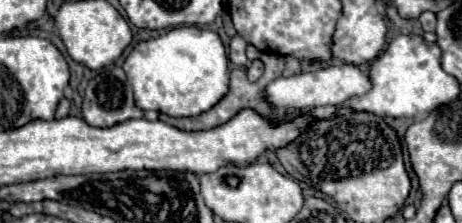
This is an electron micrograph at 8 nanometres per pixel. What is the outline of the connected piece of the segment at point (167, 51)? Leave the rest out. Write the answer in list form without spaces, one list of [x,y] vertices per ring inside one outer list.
[[[176,27],[164,35],[138,43],[124,61],[126,77],[134,89],[136,107],[142,111],[154,109],[170,117],[194,117],[214,107],[228,93],[228,57],[218,33],[198,27]]]

